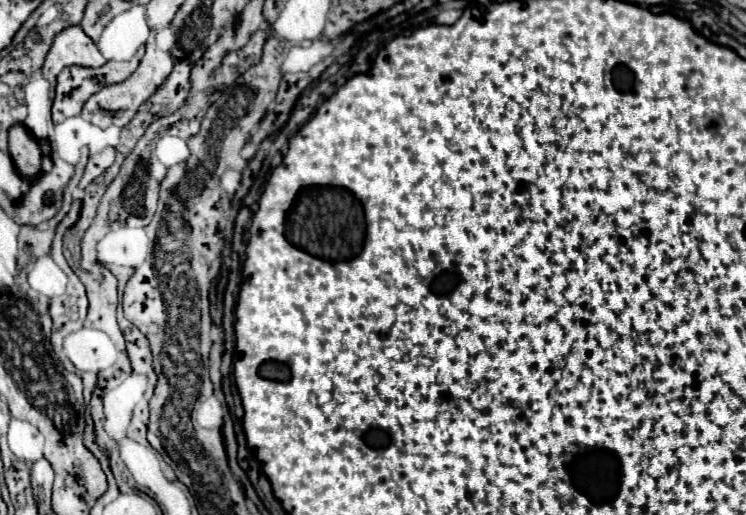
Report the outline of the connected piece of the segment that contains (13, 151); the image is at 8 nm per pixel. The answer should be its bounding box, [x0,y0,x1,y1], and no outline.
[9,124,41,176]

